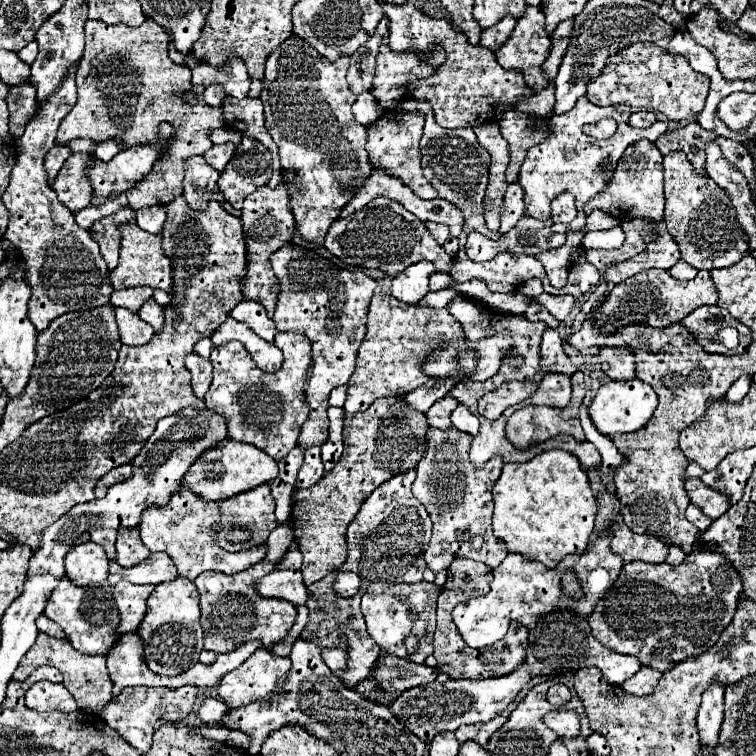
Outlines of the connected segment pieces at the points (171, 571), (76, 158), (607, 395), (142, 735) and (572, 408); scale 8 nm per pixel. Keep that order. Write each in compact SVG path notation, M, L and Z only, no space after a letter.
M154 552L134 568L122 568L116 562L110 562L110 582L128 580L132 584L160 584L178 576L174 562L164 552Z
M72 154L52 184L54 192L58 194L58 200L72 212L90 204L94 194L88 178L84 176L86 162L88 162L86 154Z
M634 378L634 380L626 380L626 382L608 382L608 384L600 386L588 412L590 412L590 418L592 418L594 426L598 428L598 432L612 436L618 432L624 432L624 434L636 432L638 428L646 426L650 416L654 414L656 404L658 404L658 398L656 398L656 392L652 390L652 386Z
M188 684L180 688L146 688L146 686L128 686L124 688L118 698L112 698L102 712L98 714L108 726L118 730L128 744L146 752L150 748L150 738L154 728L164 722L182 722L196 702L198 686Z
M578 370L572 376L572 400L566 408L558 408L558 410L542 410L542 406L524 406L520 410L516 410L506 424L506 436L508 440L518 446L518 448L528 448L530 444L538 444L544 442L548 438L554 438L556 434L572 434L576 440L584 440L584 432L580 426L580 418L578 418L578 408L584 400L586 394L586 384L584 384L584 374Z

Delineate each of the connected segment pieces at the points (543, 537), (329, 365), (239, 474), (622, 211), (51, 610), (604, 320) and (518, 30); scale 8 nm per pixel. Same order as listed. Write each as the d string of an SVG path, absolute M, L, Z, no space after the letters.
M554 448L536 454L528 462L508 462L494 484L494 536L502 538L508 552L518 552L554 568L566 554L586 550L596 520L596 498L586 470L578 458Z
M292 242L284 244L270 256L270 266L280 284L276 310L272 316L276 328L306 334L312 342L312 350L316 352L306 388L310 416L302 426L298 444L302 448L322 446L328 438L328 396L336 386L346 384L354 372L356 352L366 334L366 312L376 290L376 280L366 274L336 268L316 250L296 246Z
M226 438L220 446L210 448L202 456L198 456L198 460L186 472L184 480L202 498L220 502L220 500L226 500L226 498L230 498L234 494L252 490L258 484L270 482L270 480L276 478L276 474L278 474L276 460L272 460L260 448L250 446L250 444L242 444L242 442L234 442L234 440Z
M638 140L630 144L614 174L610 184L606 186L604 194L594 196L586 206L584 212L590 214L592 210L602 210L612 214L618 220L634 220L634 218L652 218L662 220L664 216L664 174L662 174L662 152L650 140Z
M62 576L48 598L44 614L66 632L68 642L82 654L108 654L116 644L114 626L118 624L118 608L110 586L76 586L68 576Z
M644 270L616 284L608 292L608 298L604 300L600 312L596 314L596 322L602 326L604 332L614 332L620 326L626 326L632 322L642 322L654 328L662 328L662 326L668 326L670 322L680 322L698 306L716 304L716 302L718 302L718 288L714 288L714 282L710 280L708 270L700 270L698 276L688 282L672 278L666 270Z
M528 6L518 20L510 40L496 52L498 64L506 70L540 68L550 50L550 36L544 30L544 14L540 8Z

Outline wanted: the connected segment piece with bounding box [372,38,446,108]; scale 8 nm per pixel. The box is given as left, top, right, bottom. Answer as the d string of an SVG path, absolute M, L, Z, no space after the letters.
M384 38L380 46L380 54L376 58L376 80L372 88L374 98L384 108L390 108L402 98L406 90L406 82L434 74L436 66L440 66L444 60L446 56L440 46L436 46L434 56L428 58L428 62L420 62L418 56L414 54L392 52L388 48L388 38Z

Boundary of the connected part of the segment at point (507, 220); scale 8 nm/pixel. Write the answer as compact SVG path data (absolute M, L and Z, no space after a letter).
M512 182L512 184L508 184L506 198L504 198L500 232L506 234L516 224L516 220L522 218L522 216L524 216L524 192L522 192L522 186L518 182Z

